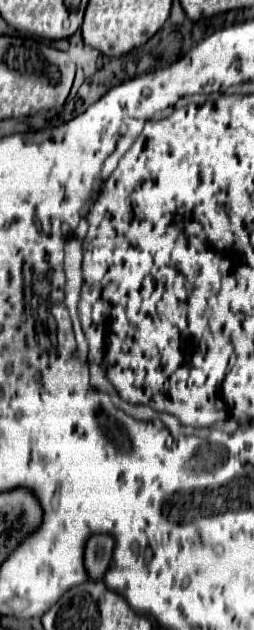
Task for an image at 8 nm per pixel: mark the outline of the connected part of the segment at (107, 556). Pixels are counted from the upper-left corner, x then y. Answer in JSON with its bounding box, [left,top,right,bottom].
[85,535,113,579]

